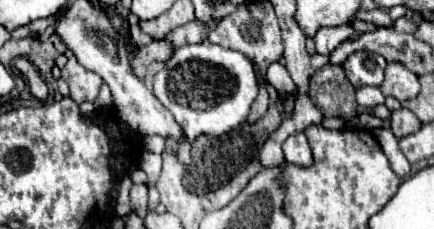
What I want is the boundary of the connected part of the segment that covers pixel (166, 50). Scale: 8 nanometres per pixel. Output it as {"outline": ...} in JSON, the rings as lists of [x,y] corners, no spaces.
{"outline":[[[155,39],[153,43],[149,43],[145,47],[139,47],[135,57],[131,59],[131,65],[133,67],[145,67],[147,63],[153,63],[153,61],[167,63],[173,53],[175,53],[175,49],[167,39]]]}

